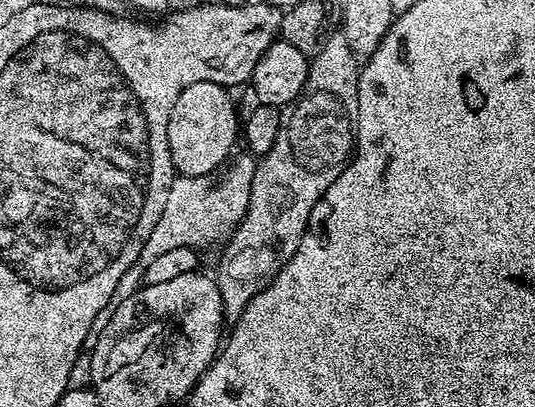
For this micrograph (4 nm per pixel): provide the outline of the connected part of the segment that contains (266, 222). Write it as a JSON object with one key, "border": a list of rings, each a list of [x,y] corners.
{"border":[[[341,32],[333,33],[331,40],[327,40],[323,52],[312,55],[309,64],[309,75],[305,81],[305,87],[301,90],[301,95],[297,97],[296,102],[292,103],[291,109],[288,111],[290,114],[287,114],[287,117],[284,119],[280,145],[278,145],[275,151],[276,156],[265,156],[258,161],[257,167],[255,168],[254,180],[251,183],[250,206],[247,208],[246,216],[242,219],[240,226],[229,235],[223,246],[225,247],[225,251],[222,252],[221,263],[217,266],[217,278],[215,278],[215,284],[219,288],[221,313],[226,323],[232,324],[237,322],[239,316],[243,316],[243,308],[247,308],[247,304],[251,304],[251,300],[254,296],[261,293],[261,291],[272,282],[273,277],[275,277],[279,271],[293,259],[295,252],[299,248],[299,244],[303,240],[303,236],[309,225],[309,217],[315,208],[315,204],[327,192],[327,188],[331,188],[331,184],[337,182],[338,176],[340,176],[340,174],[345,171],[346,166],[349,165],[357,148],[357,125],[359,124],[358,73],[359,57],[356,52],[352,50],[350,44],[348,44]]]}

